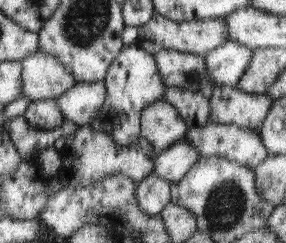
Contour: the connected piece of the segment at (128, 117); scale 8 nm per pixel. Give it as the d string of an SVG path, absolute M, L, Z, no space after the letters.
M135 44L125 45L111 62L103 81L106 87L105 101L99 116L89 126L109 133L119 147L133 148L141 139L141 111L155 103L155 100L163 99L167 88L159 73L155 56Z

